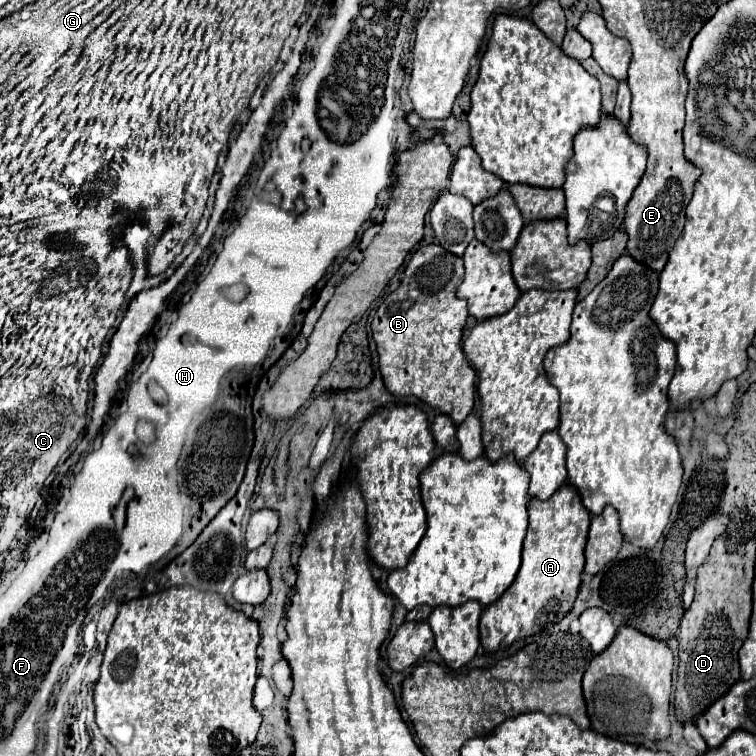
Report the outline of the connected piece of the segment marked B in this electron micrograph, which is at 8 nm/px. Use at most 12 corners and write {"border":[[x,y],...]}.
{"border":[[411,255],[371,323],[385,387],[461,425],[463,259]]}

